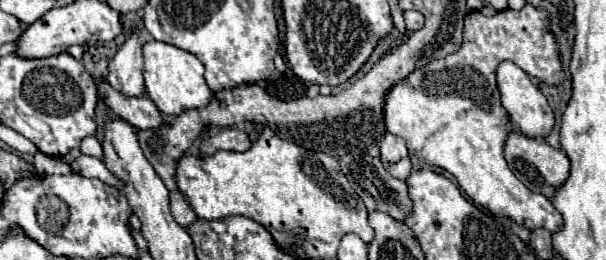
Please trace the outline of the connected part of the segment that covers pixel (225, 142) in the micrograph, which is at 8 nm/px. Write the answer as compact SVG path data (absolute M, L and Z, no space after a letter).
M230 129L230 131L220 131L220 133L204 139L198 153L200 153L200 157L208 157L220 149L224 149L224 151L248 151L250 145L252 143L244 131Z

